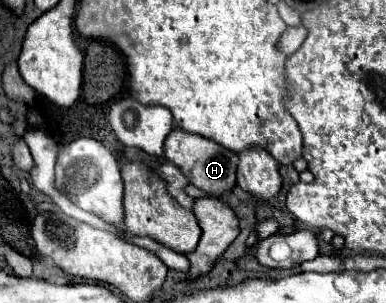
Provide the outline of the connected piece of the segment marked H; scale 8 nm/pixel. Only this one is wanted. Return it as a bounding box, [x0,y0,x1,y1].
[165,130,239,196]

